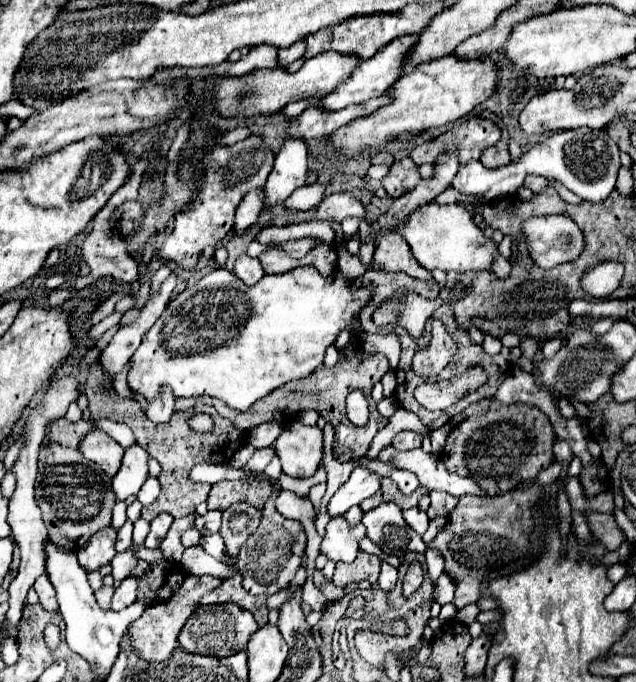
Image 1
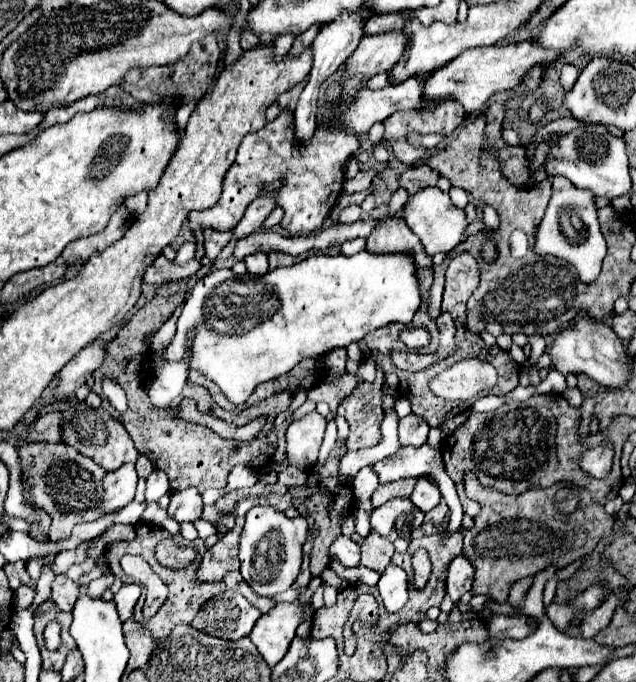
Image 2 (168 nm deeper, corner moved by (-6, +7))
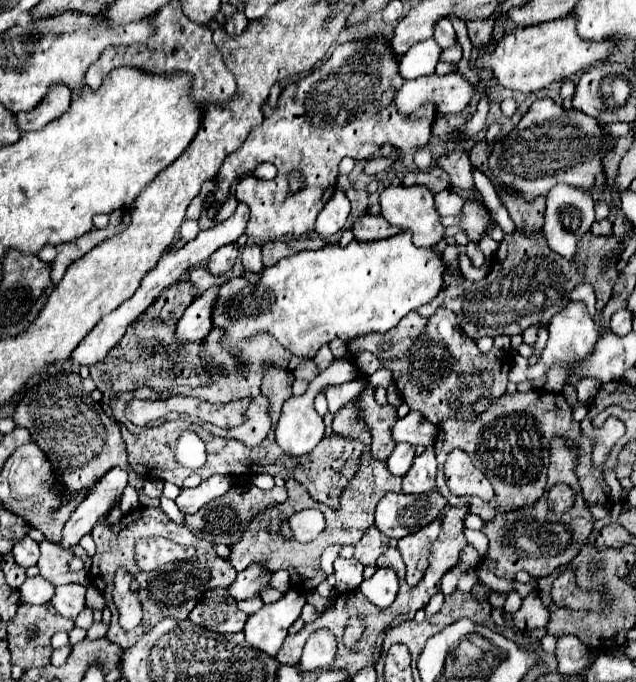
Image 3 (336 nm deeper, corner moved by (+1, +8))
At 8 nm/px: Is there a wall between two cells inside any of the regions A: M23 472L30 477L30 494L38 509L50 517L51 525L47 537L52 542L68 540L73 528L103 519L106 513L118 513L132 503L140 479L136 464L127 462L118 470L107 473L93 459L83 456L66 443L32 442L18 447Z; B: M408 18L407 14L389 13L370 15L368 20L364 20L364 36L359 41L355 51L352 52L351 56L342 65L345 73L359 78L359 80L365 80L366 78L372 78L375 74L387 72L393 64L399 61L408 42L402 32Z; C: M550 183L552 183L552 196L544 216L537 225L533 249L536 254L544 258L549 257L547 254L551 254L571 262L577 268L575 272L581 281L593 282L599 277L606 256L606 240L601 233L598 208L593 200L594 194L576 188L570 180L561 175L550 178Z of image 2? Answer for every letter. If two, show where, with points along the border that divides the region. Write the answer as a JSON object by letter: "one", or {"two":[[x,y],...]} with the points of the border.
{"A":{"two":[[107,473],[102,479],[103,494],[99,504],[105,513]]},"B":{"two":[[401,31],[394,30],[364,35]]},"C":"one"}

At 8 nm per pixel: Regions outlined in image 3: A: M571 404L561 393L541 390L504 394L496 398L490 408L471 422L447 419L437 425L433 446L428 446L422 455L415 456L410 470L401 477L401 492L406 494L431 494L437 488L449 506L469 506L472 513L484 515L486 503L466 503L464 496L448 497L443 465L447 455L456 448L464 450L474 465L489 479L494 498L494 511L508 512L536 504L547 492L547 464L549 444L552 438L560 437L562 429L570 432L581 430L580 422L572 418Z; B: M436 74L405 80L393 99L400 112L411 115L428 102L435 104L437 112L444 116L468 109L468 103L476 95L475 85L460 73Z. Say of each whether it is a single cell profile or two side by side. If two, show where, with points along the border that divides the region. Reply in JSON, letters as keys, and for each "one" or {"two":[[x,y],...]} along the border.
{"A":{"two":[[433,446],[436,459],[434,477],[436,487]]},"B":"one"}

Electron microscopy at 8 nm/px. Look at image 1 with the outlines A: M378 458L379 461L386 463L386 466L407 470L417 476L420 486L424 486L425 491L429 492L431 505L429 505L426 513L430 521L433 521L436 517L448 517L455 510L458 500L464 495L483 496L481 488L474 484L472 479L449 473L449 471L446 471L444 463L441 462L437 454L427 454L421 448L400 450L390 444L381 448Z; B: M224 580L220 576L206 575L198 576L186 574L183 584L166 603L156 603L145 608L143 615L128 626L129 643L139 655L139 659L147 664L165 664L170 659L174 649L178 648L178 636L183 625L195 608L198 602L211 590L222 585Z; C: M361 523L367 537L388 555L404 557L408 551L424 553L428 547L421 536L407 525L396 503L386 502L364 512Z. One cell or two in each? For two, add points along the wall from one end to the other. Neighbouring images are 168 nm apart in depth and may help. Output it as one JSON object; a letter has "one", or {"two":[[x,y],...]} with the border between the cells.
{"A":{"two":[[429,492],[433,489],[438,489],[458,499]]},"B":"one","C":"one"}

